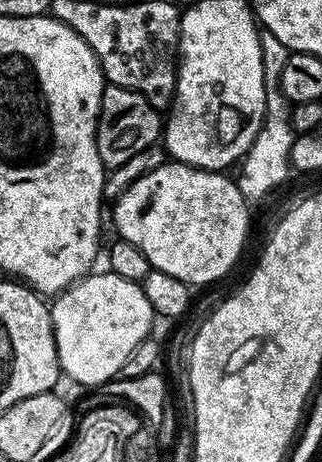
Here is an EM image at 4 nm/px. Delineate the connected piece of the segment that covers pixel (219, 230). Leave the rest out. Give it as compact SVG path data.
M166 162L151 170L151 174L143 174L143 178L131 182L112 205L116 235L131 242L131 246L139 246L139 250L147 254L150 269L171 274L171 278L179 278L184 284L209 284L227 275L240 258L241 247L249 236L250 205L237 188L236 179L229 177L228 180L225 176L228 175L224 171L209 172L206 168L176 162Z

